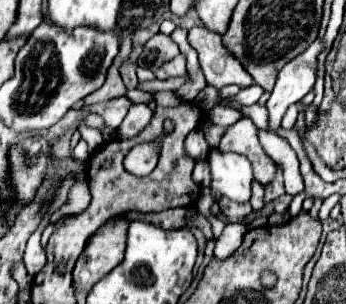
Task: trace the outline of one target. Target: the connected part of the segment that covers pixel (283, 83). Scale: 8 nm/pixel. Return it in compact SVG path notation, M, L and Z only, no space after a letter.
M317 38L305 52L287 62L275 82L271 98L267 100L269 126L275 130L281 126L285 110L299 102L309 90L313 90L317 76L317 56L323 52L323 38Z

